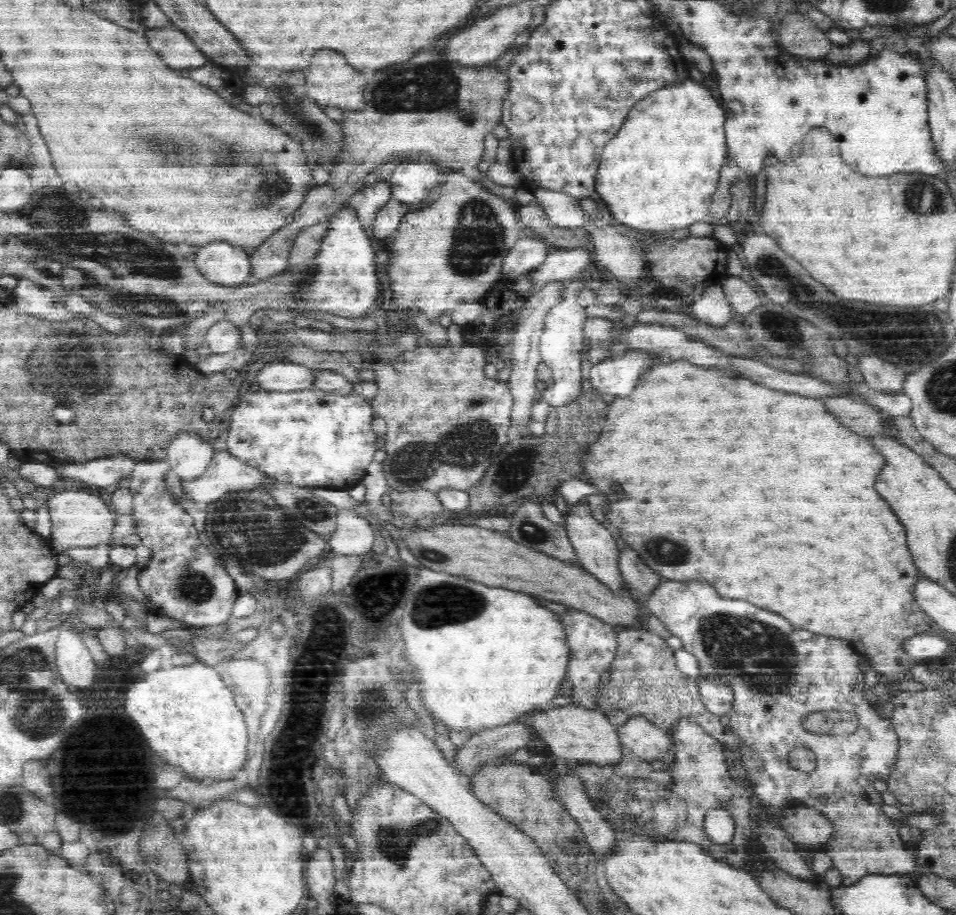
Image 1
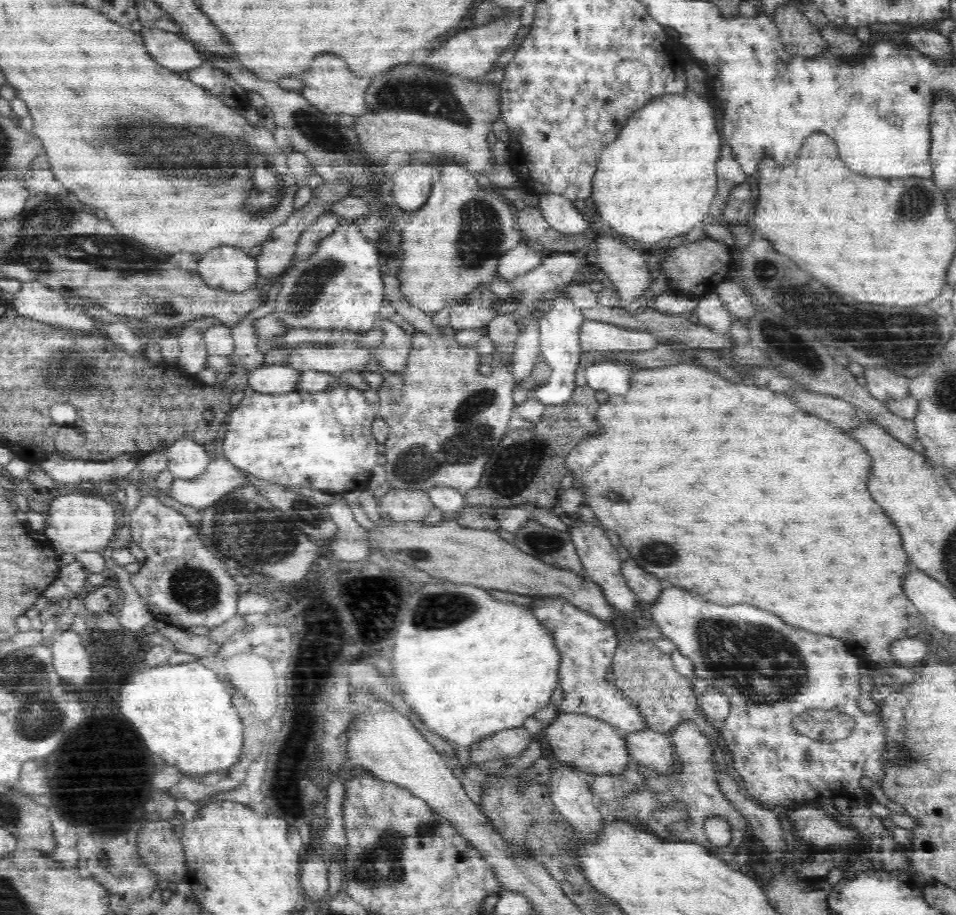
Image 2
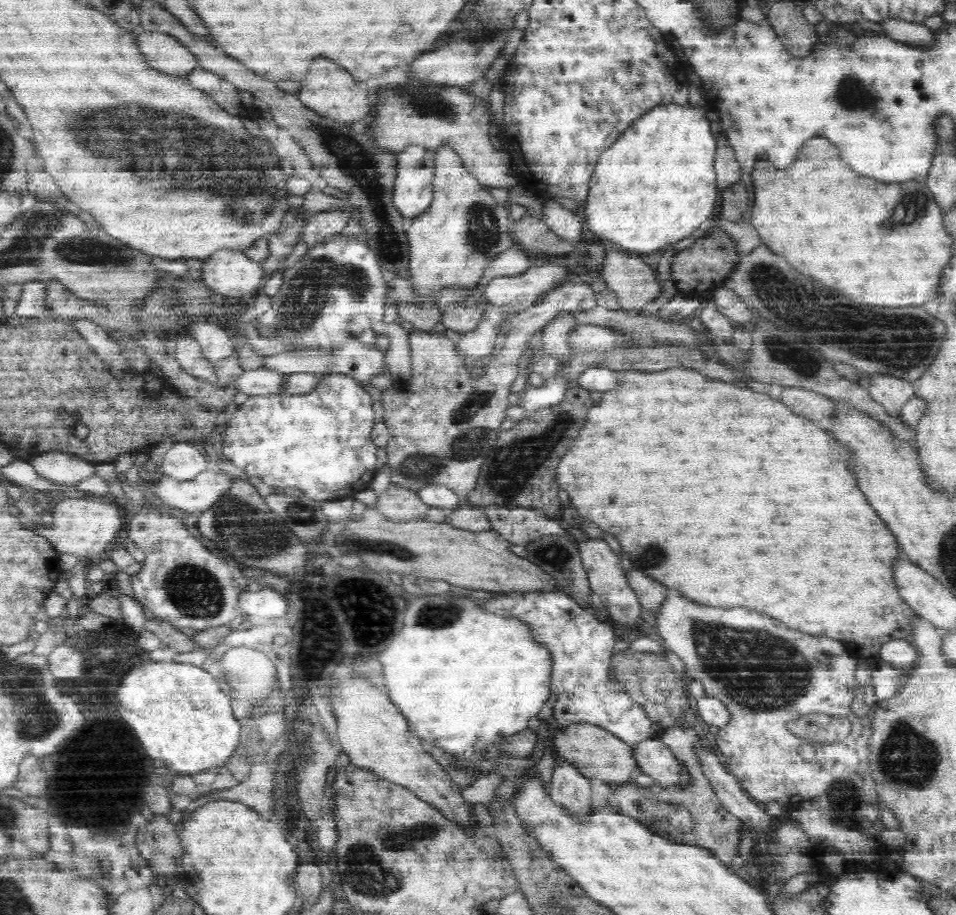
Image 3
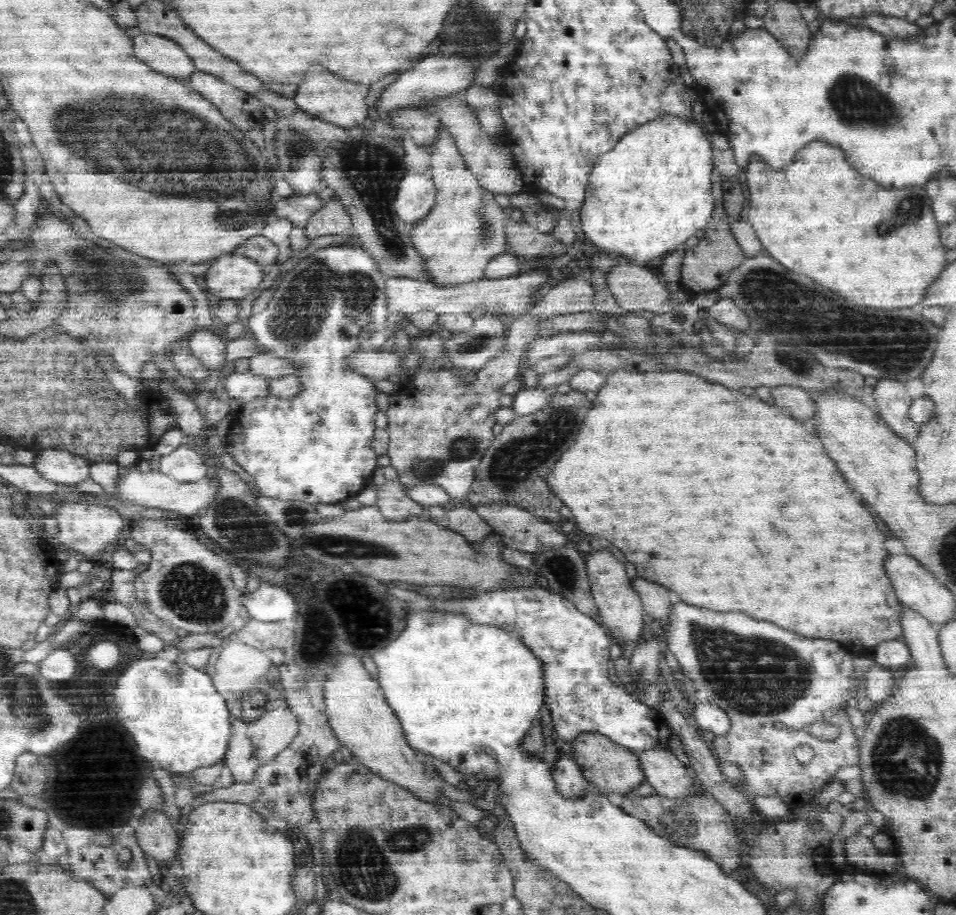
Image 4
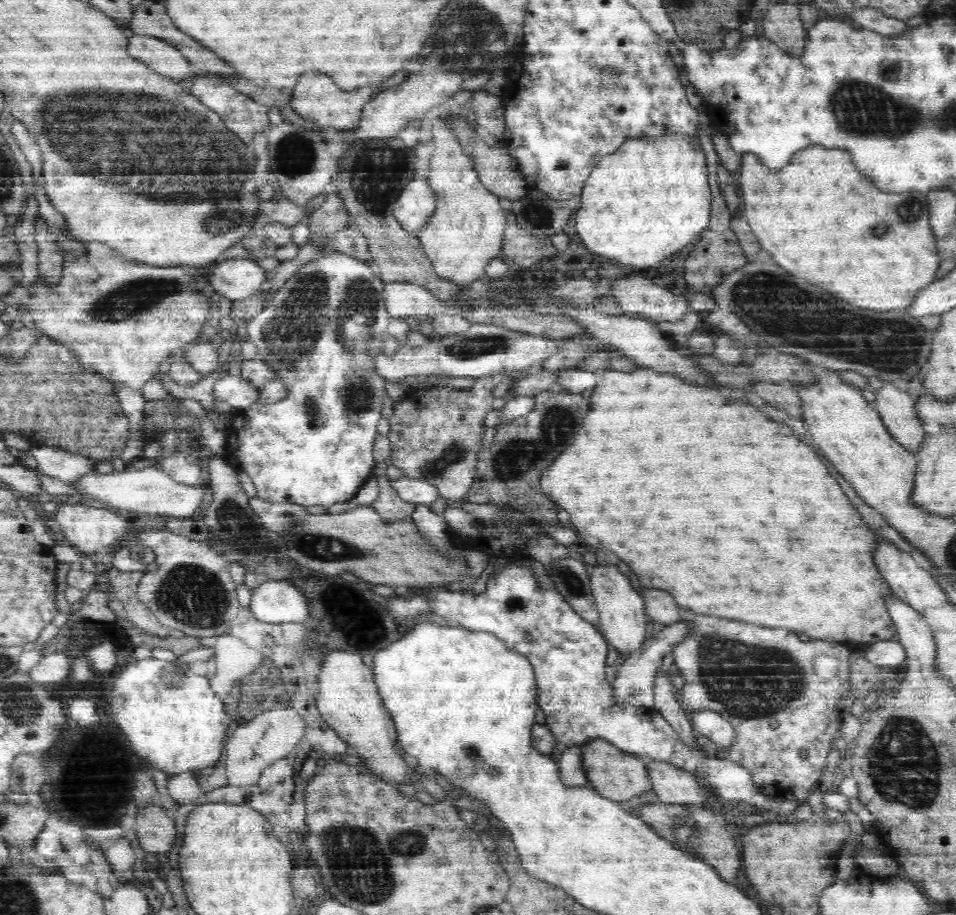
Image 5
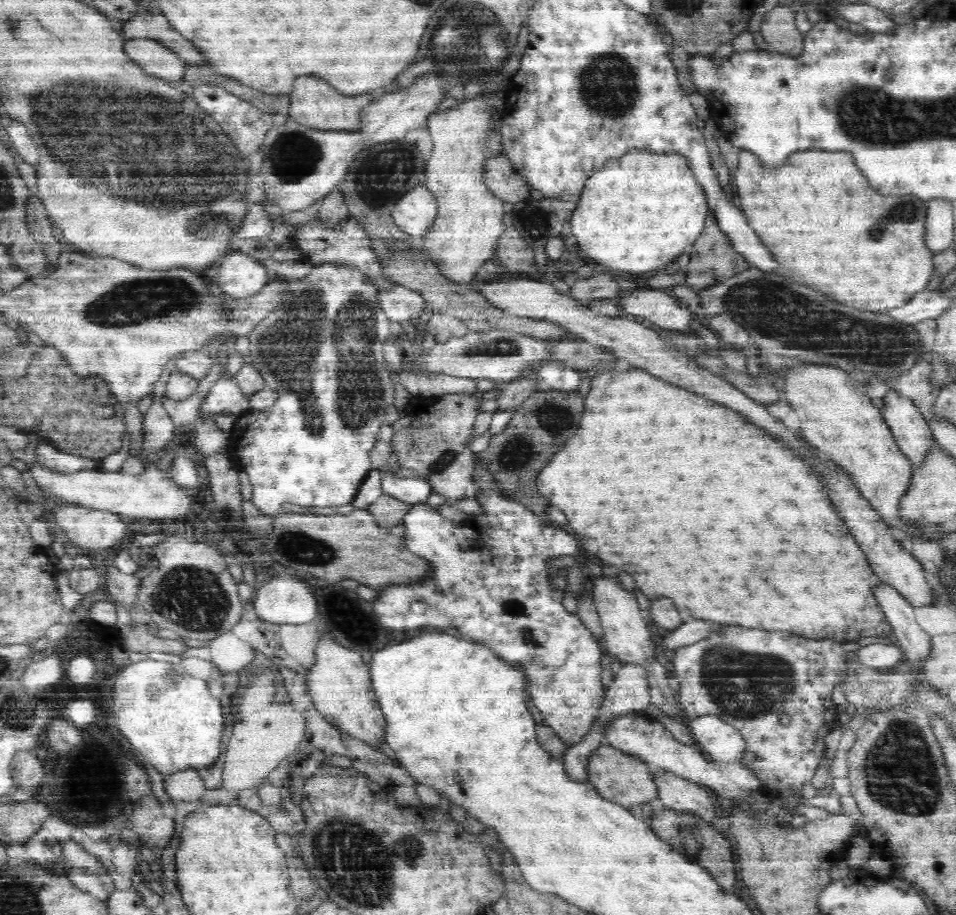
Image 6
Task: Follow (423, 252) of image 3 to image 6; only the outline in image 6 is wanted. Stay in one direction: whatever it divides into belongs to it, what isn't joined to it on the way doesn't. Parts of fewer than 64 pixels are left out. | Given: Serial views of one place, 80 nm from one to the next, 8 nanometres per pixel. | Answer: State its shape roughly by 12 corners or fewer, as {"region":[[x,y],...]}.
{"region":[[506,84],[427,118],[437,214],[420,241],[470,283],[507,229],[484,182]]}

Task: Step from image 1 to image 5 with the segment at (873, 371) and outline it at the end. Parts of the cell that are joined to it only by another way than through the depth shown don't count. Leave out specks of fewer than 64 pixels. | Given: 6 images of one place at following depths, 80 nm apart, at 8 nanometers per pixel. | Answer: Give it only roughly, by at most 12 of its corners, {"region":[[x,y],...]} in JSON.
{"region":[[884,382],[875,407],[889,434],[917,455],[926,434],[914,398]]}

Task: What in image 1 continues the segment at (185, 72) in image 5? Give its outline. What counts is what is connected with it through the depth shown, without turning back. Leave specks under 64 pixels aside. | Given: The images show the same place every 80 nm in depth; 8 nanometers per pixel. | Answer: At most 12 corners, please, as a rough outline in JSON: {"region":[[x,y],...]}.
{"region":[[173,24],[146,29],[150,46],[172,70],[209,62]]}

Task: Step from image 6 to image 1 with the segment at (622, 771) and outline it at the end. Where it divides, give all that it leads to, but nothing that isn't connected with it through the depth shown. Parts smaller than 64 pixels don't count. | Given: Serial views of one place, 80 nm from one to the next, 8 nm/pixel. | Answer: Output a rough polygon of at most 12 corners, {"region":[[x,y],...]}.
{"region":[[568,704],[529,724],[558,762],[610,766],[618,730],[600,711]]}

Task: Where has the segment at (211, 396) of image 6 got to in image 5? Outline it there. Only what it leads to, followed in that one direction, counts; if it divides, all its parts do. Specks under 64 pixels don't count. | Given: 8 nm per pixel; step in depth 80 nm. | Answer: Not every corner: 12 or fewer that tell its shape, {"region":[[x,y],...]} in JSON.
{"region":[[228,373],[215,382],[215,400],[238,411],[255,406],[260,387]]}

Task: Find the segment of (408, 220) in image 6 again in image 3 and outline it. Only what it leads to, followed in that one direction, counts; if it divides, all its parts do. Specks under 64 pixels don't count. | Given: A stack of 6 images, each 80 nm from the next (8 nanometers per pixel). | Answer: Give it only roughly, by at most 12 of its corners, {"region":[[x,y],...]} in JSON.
{"region":[[398,169],[394,206],[404,218],[428,210],[435,169]]}

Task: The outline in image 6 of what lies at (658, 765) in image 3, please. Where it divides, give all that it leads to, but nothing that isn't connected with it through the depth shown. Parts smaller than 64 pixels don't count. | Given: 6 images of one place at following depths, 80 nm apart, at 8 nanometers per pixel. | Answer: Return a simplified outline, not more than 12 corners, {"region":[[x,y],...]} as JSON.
{"region":[[673,771],[653,781],[665,807],[692,811],[710,822],[715,808],[708,788]]}

